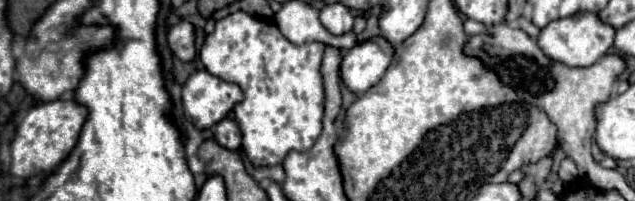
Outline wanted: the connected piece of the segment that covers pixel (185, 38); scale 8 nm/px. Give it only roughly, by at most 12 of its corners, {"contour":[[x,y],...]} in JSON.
{"contour":[[175,24],[167,42],[171,52],[191,62],[195,58],[193,26]]}

